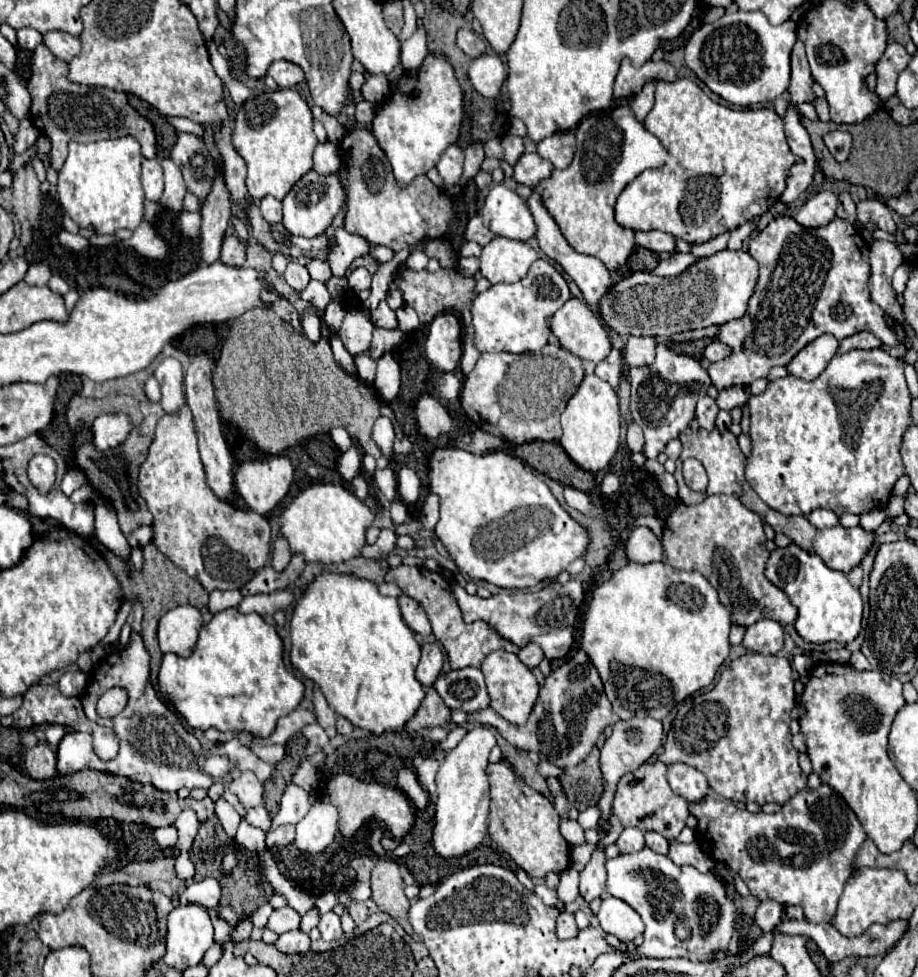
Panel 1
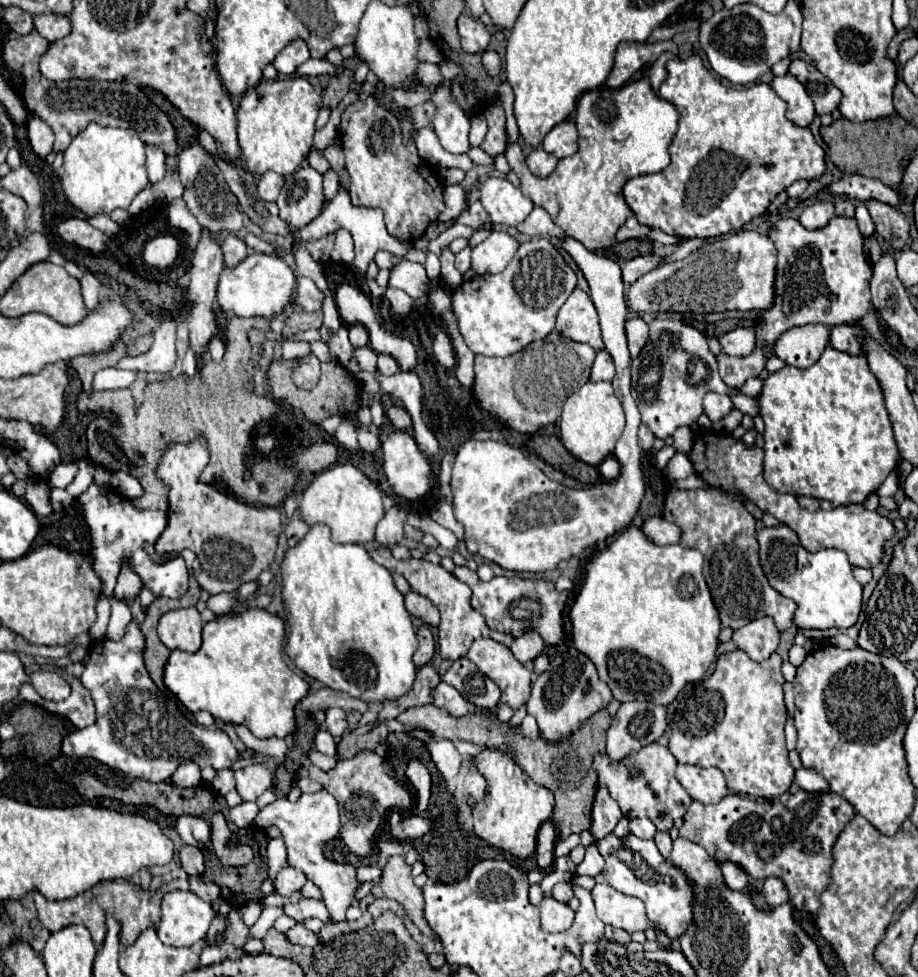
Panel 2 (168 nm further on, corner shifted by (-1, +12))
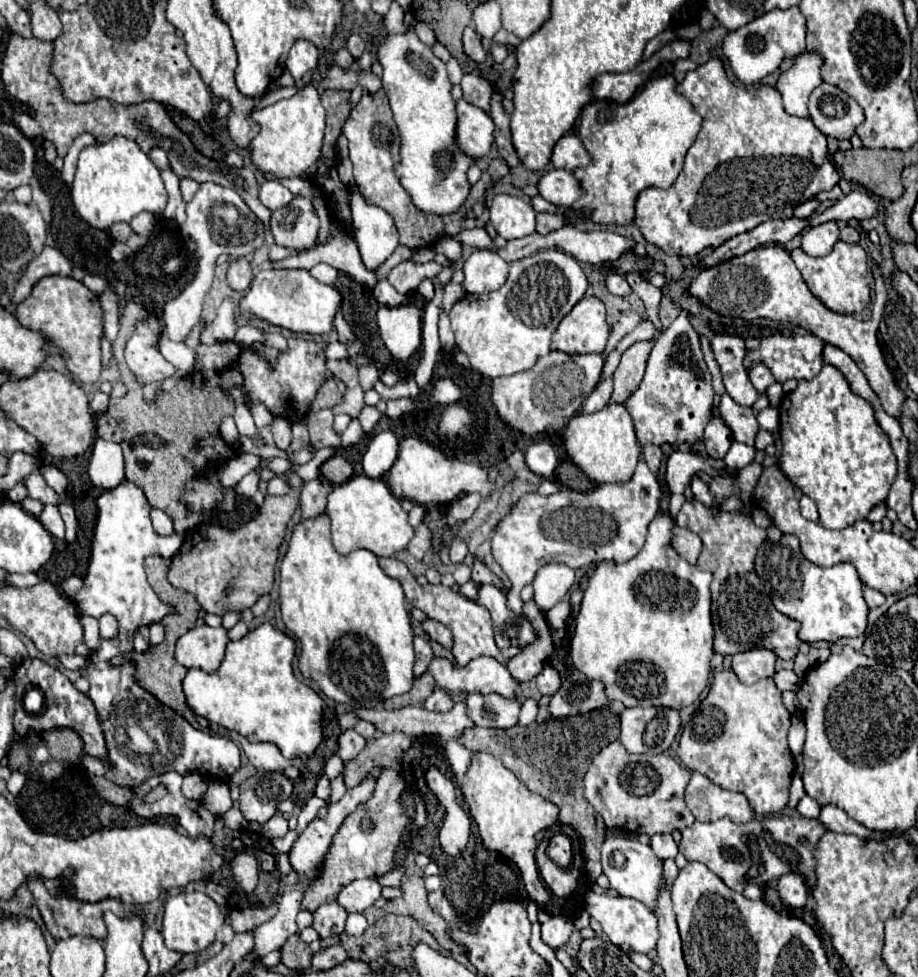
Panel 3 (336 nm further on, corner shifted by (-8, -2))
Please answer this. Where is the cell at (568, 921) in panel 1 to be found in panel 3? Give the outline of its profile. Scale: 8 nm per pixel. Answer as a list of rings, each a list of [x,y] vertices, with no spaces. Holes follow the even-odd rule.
[[[553,914],[547,922],[541,924],[541,940],[551,946],[553,950],[561,948],[563,944],[567,944],[571,932],[573,932],[573,922],[561,914]]]

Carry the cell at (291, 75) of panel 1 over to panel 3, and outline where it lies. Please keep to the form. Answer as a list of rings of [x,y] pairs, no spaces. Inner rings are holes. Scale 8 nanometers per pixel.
[[[299,38],[289,50],[289,58],[287,58],[285,66],[291,70],[293,78],[299,80],[303,74],[317,68],[319,56],[321,56],[321,50],[311,40]]]

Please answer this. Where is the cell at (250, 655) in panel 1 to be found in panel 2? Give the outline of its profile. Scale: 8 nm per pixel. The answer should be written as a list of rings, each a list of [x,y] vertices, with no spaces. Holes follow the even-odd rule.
[[[262,608],[220,614],[204,624],[198,652],[170,652],[164,684],[192,714],[206,710],[216,720],[250,728],[256,738],[284,738],[296,728],[294,706],[308,694],[308,682],[286,666],[282,646],[284,622],[278,616]]]

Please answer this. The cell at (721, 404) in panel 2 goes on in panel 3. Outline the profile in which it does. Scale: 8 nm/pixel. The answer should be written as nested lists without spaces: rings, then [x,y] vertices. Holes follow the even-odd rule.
[[[717,376],[713,378],[713,388],[721,396],[719,416],[733,430],[733,438],[737,442],[747,444],[747,446],[753,446],[755,444],[755,434],[759,432],[759,422],[757,422],[753,410],[733,402],[733,398],[729,394],[725,394],[725,386],[723,386],[721,378],[717,378]]]

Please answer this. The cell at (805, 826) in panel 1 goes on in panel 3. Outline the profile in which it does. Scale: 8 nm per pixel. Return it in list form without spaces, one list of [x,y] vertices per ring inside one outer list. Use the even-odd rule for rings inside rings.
[[[773,816],[767,820],[753,820],[747,824],[735,824],[729,818],[719,818],[717,822],[693,822],[685,830],[681,830],[683,838],[679,842],[679,852],[689,860],[703,862],[709,870],[713,870],[731,890],[743,892],[747,884],[771,884],[771,880],[781,878],[787,872],[801,872],[805,874],[809,886],[815,882],[815,858],[813,850],[817,840],[825,834],[819,820],[809,818],[789,818],[789,816]]]

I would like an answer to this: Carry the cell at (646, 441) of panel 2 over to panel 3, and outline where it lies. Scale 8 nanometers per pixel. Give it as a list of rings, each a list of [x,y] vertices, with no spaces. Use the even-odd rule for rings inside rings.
[[[653,444],[643,446],[643,458],[645,458],[649,470],[651,470],[653,474],[657,474],[659,468],[661,468],[661,460],[663,460],[663,452],[661,452],[661,448],[659,448],[659,446],[653,446]]]

